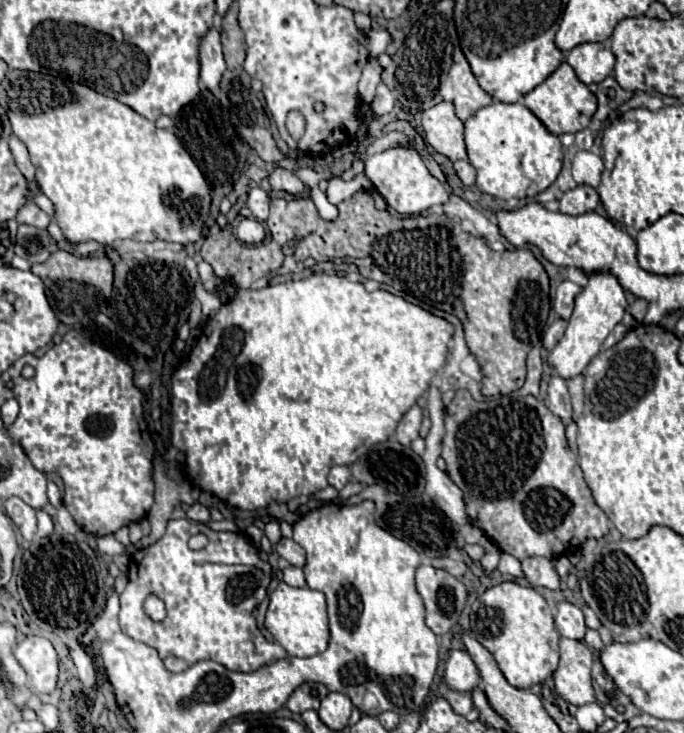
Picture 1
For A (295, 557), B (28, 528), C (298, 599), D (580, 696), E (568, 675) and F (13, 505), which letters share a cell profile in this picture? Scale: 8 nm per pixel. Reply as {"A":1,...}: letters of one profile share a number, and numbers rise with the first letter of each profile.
{"A":1,"B":2,"C":3,"D":4,"E":4,"F":2}

